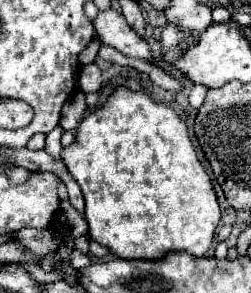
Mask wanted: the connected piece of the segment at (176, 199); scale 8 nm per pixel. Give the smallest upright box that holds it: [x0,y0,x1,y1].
[62,85,220,259]

